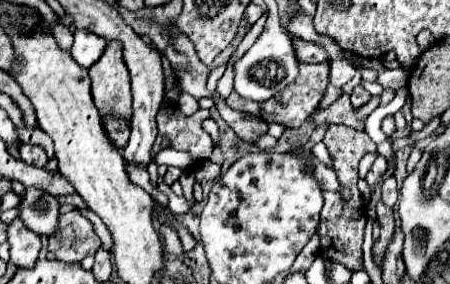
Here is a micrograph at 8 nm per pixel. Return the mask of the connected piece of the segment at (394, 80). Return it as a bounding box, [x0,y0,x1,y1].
[378,71,408,91]

